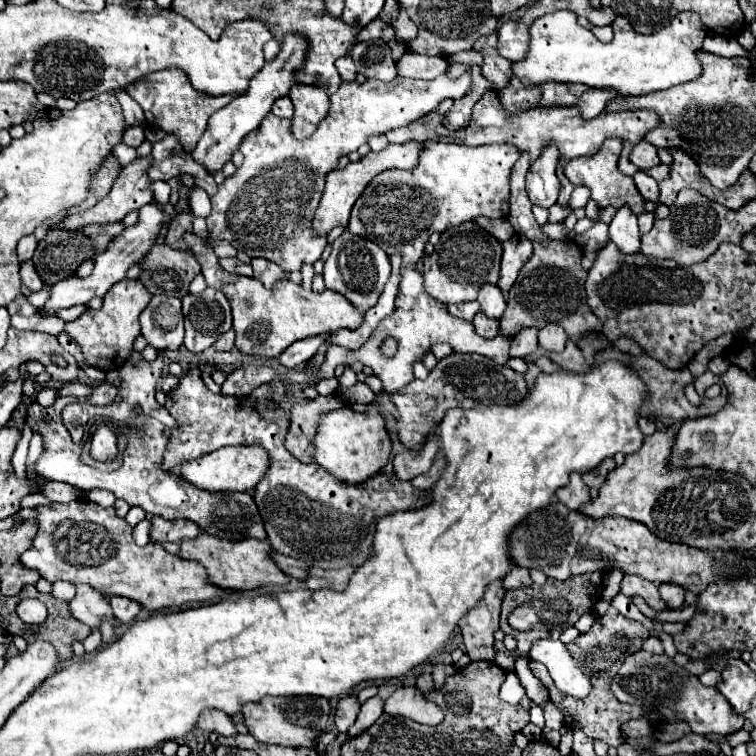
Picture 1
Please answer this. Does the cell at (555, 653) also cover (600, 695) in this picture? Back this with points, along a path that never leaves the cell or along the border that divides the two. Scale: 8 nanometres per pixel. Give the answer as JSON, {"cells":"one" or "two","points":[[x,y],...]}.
{"cells":"two","points":[[573,697],[577,697],[578,699],[589,697],[590,691],[592,691],[591,678]]}

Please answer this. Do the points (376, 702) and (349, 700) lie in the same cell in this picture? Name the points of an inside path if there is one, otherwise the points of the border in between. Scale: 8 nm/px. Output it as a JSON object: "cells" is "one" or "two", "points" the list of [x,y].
{"cells":"two","points":[[345,736],[348,732],[348,729],[354,724],[354,721],[356,721],[358,713],[360,712],[361,705]]}

